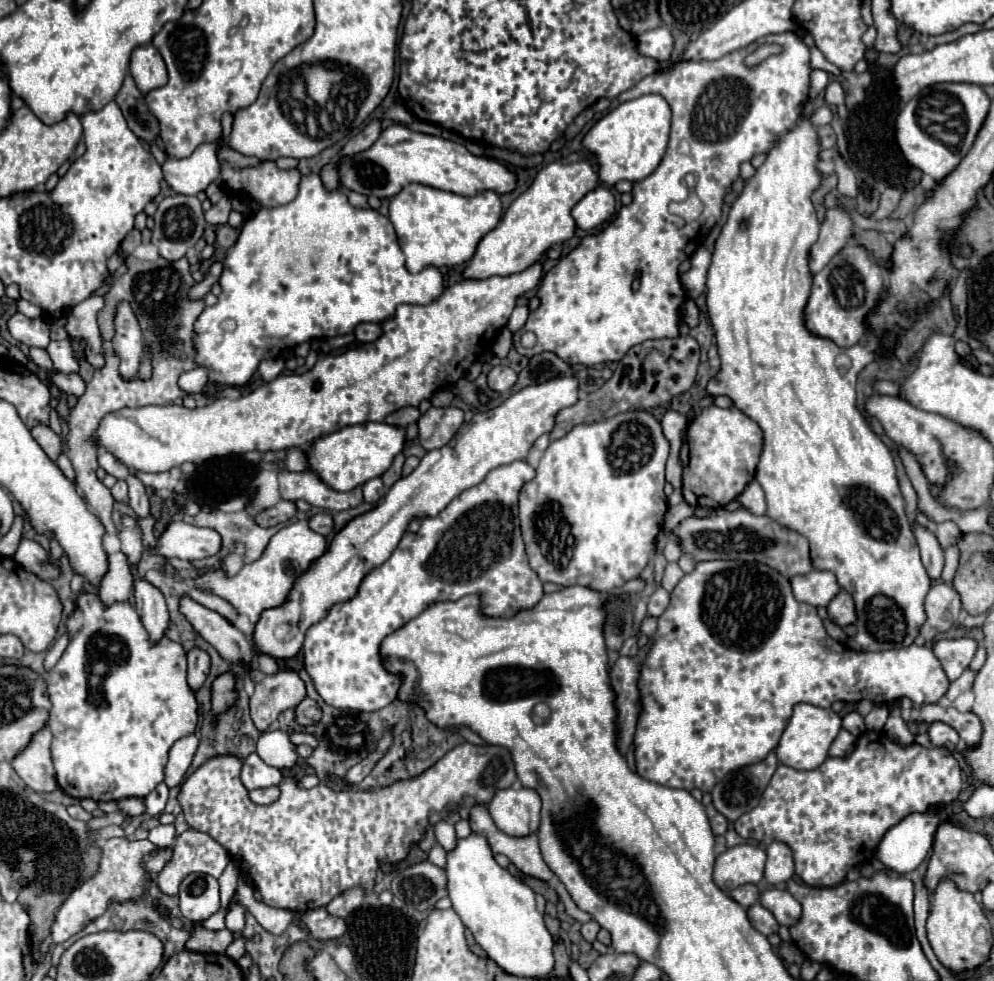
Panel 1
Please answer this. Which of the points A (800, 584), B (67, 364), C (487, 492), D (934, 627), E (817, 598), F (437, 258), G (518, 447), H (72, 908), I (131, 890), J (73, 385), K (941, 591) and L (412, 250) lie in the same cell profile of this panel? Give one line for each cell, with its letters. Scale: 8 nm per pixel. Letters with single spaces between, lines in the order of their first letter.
A E
B
C
D K
F L
G
H I
J

